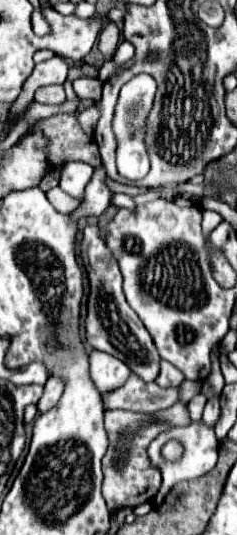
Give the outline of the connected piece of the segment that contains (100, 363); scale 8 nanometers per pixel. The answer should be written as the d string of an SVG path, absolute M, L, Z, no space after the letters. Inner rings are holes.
M91 350L89 374L99 392L109 392L109 390L115 390L117 386L123 386L125 380L129 378L131 370L129 370L129 366L125 366L125 362L117 360L115 356Z

